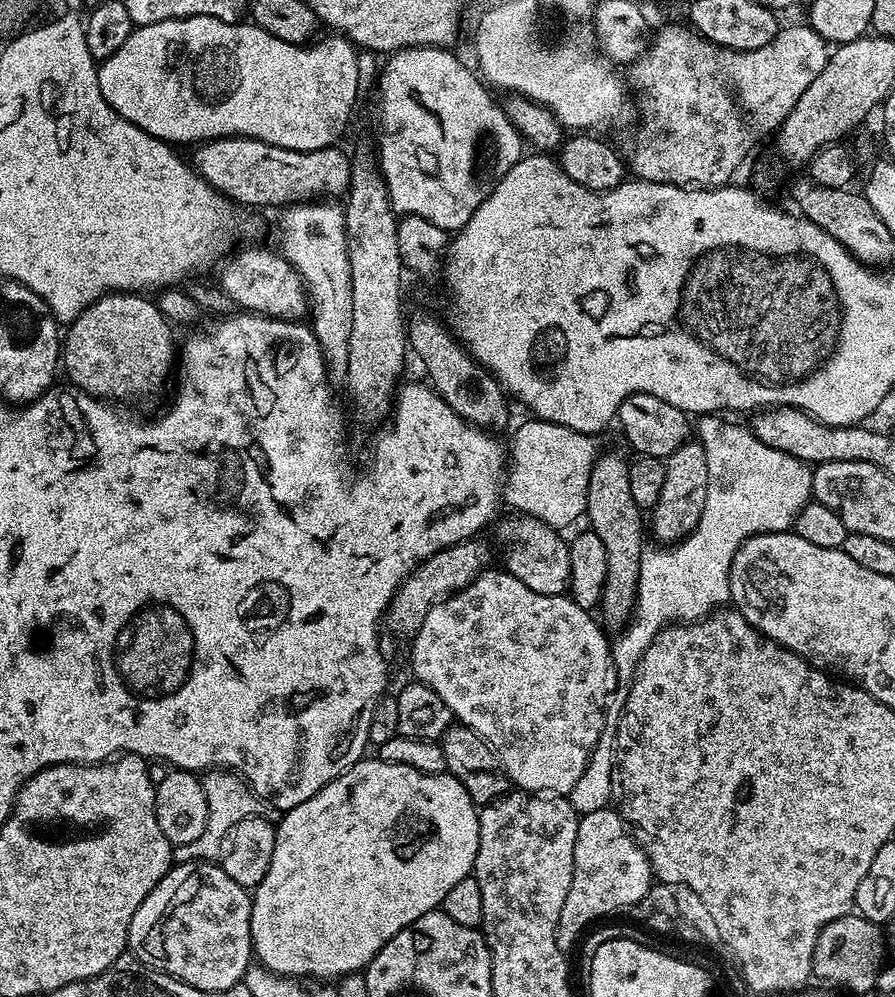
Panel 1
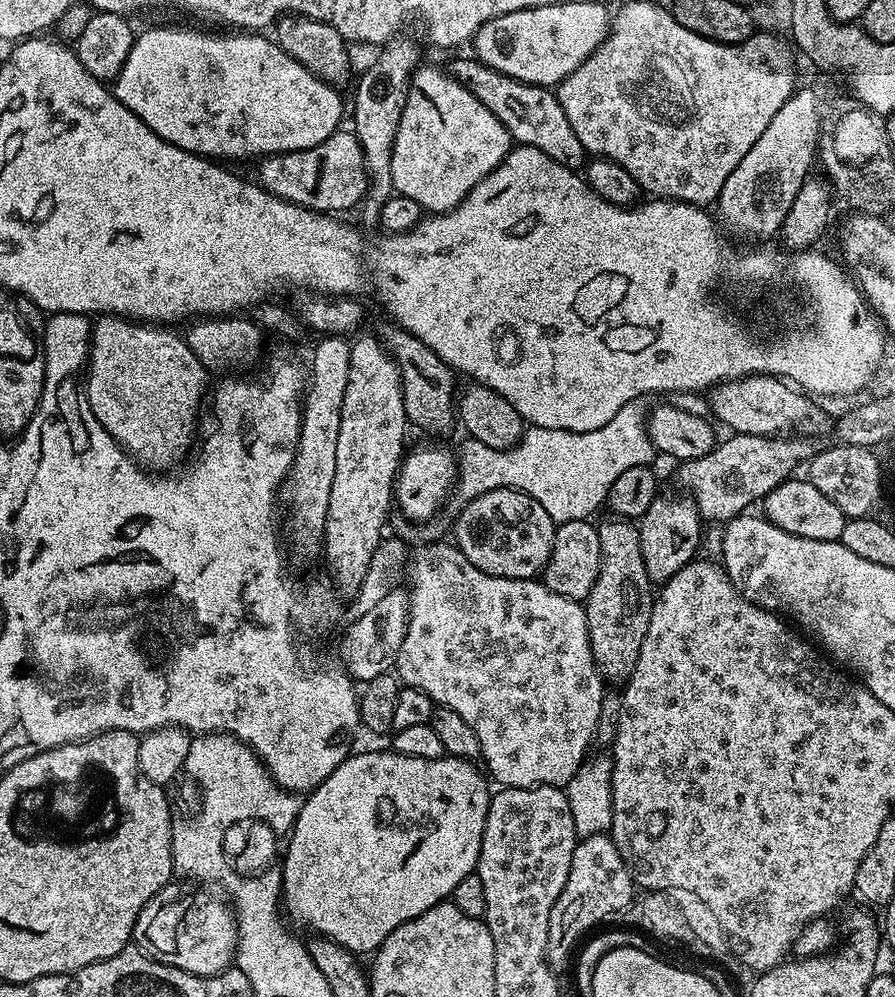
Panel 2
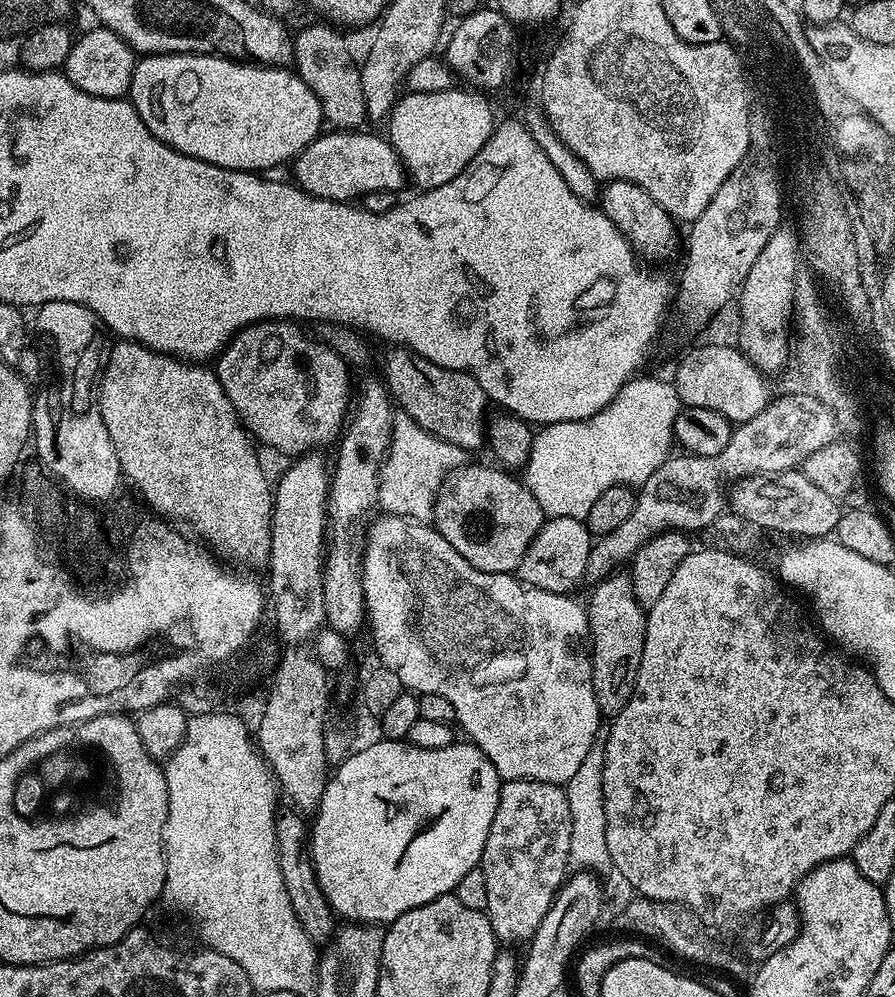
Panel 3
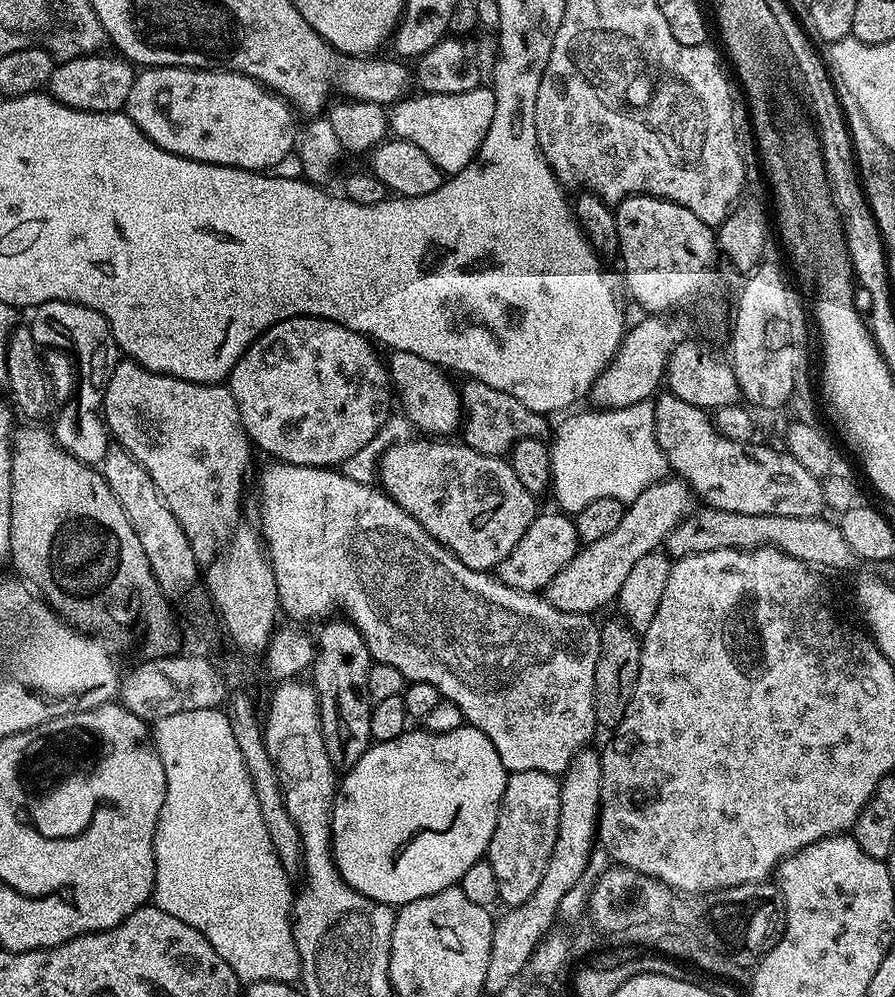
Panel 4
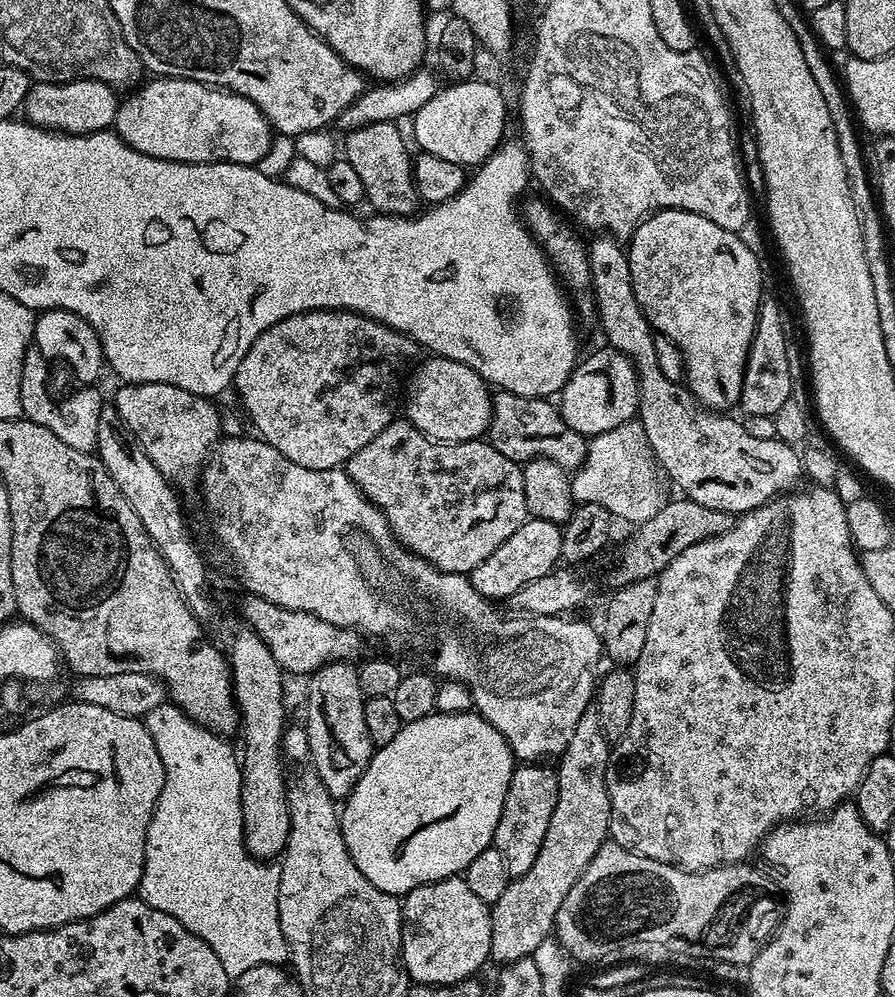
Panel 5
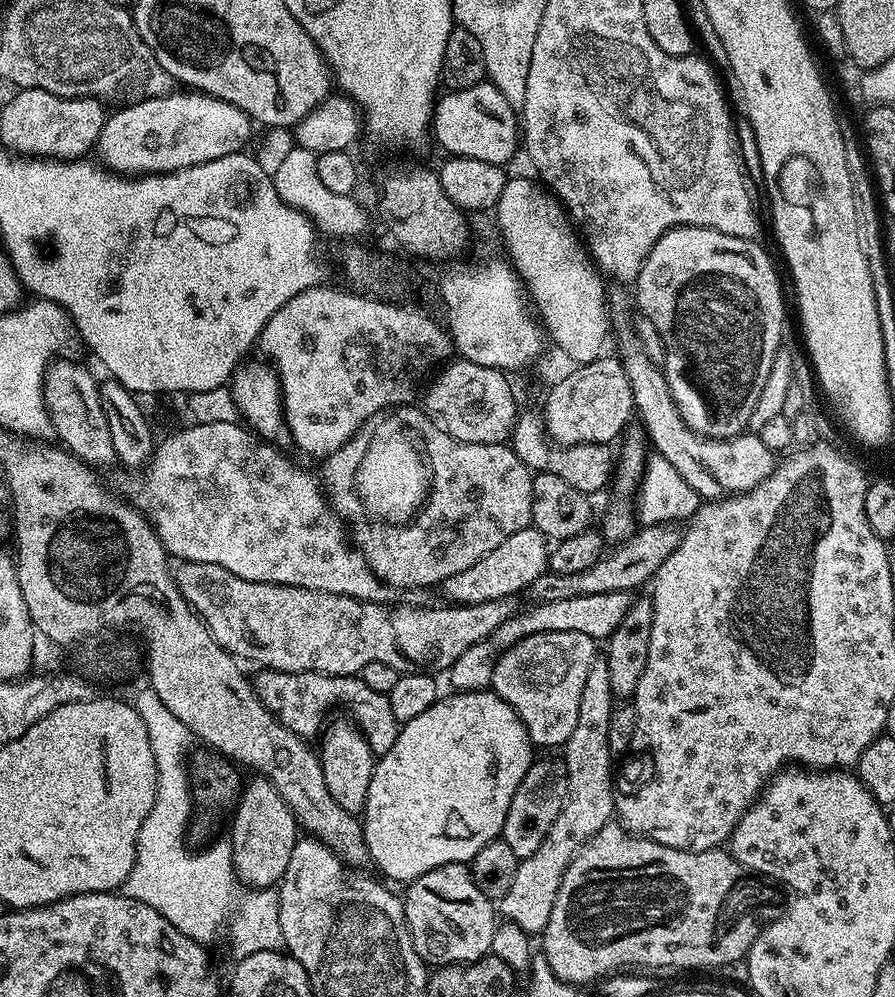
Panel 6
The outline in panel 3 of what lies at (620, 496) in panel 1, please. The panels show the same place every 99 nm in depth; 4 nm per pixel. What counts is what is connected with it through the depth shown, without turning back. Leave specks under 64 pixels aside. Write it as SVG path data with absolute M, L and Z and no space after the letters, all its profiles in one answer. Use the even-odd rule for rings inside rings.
M617 570L595 585L592 597L586 600L588 631L590 633L590 655L592 658L592 685L594 698L598 702L601 717L615 718L630 702L636 685L638 666L642 662L642 646L646 642L646 622L648 621L644 605L638 602L634 594L631 575Z

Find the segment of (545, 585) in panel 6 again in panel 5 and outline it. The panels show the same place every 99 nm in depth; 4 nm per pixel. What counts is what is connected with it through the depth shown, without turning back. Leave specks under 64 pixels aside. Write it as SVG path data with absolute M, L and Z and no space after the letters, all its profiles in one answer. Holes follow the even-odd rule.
M687 498L679 499L669 499L654 518L635 529L636 533L629 538L628 545L620 552L620 565L608 576L613 589L620 589L630 582L659 577L660 572L666 570L666 566L670 566L670 562L678 558L678 554L682 554L682 550L718 534L726 534L726 530L732 528L733 513L710 510L710 506L698 506L698 502Z

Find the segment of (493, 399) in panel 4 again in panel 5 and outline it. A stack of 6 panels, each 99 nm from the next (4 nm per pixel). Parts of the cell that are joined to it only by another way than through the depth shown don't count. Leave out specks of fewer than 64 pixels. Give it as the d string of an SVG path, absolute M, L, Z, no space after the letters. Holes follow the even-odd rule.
M497 391L492 397L492 421L489 423L486 440L494 446L494 450L517 462L548 458L550 462L558 462L558 466L576 470L588 456L589 441L586 437L578 434L578 430L566 426L566 422L560 417L559 407L551 399L539 396L519 396L513 392Z

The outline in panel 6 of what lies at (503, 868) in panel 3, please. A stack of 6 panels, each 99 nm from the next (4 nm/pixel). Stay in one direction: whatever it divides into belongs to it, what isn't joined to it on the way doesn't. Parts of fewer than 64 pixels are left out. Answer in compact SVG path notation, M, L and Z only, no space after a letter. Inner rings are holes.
M537 759L526 770L522 782L518 782L518 790L510 798L510 810L506 810L506 822L502 839L519 860L530 858L538 846L542 846L542 838L546 838L550 826L554 826L554 818L562 810L568 793L568 775L563 759L540 760Z

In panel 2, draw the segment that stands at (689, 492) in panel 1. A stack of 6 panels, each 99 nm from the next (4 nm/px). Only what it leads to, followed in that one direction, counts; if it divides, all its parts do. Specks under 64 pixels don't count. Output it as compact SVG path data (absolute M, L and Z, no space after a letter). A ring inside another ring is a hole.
M657 494L654 502L650 502L650 510L646 510L638 521L642 562L646 562L646 574L656 586L663 586L667 580L674 578L674 574L697 559L699 553L696 551L700 548L702 517L691 495L680 495L684 496Z

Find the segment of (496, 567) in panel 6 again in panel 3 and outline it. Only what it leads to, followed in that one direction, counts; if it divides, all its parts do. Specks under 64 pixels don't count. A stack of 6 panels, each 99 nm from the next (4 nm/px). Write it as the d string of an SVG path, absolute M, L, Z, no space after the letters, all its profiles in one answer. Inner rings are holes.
M554 517L545 519L536 535L536 540L528 548L528 553L516 568L515 575L524 584L547 592L575 593L576 583L588 571L588 559L592 553L594 537L587 523L580 518Z

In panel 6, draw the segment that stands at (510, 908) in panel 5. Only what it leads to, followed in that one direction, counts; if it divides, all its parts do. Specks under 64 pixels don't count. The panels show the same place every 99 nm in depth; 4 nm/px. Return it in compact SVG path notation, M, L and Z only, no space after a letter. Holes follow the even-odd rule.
M597 658L586 674L586 686L582 686L582 699L578 702L578 726L570 734L562 748L562 759L568 775L566 802L554 818L554 826L542 838L542 846L521 860L518 870L514 870L514 883L510 890L498 901L498 912L507 923L516 924L529 934L543 933L546 922L550 922L550 910L554 910L554 898L562 878L576 857L577 852L602 826L613 819L616 811L617 793L612 792L612 764L614 758L606 742L610 735L610 714L614 707L614 697L610 690L610 666L607 659Z

